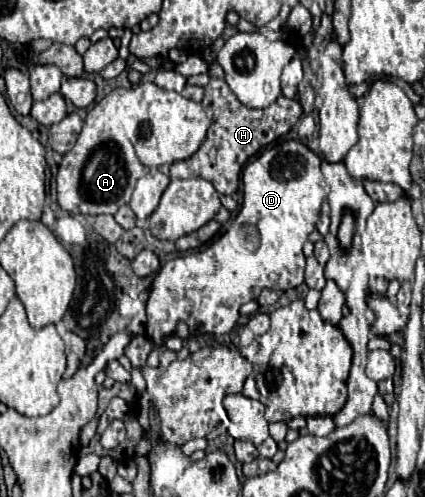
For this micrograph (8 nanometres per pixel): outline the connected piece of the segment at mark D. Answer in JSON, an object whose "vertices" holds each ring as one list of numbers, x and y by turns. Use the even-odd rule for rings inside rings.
{"vertices":[[287,140,277,148,267,148,255,156,243,170,243,206,231,226,207,248,177,256,161,266,151,282,151,294,147,300,147,336,167,338,177,332,177,324,185,322,193,336,201,334,227,334,239,320,241,304,257,300,263,288,291,290,303,284,305,256,303,242,315,230,321,204,325,198,321,160,299,140]]}

